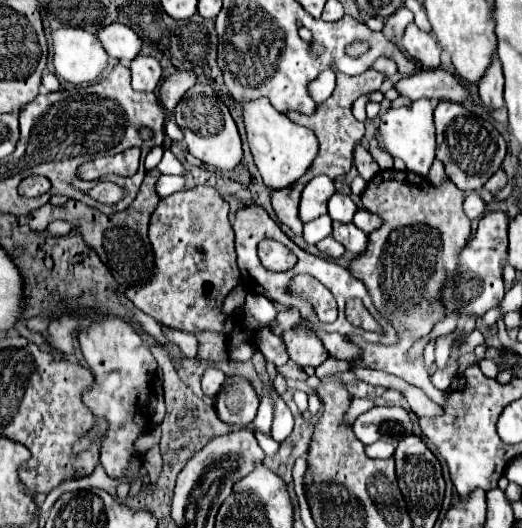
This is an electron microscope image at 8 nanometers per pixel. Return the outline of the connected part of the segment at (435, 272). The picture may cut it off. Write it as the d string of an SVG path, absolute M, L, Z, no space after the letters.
M385 170L385 172L379 172L365 188L365 192L361 194L361 202L363 202L363 208L367 208L369 212L377 214L383 224L381 228L377 228L375 232L369 234L369 244L367 244L367 250L355 258L347 270L351 272L351 276L355 276L357 280L361 280L373 300L373 306L375 310L393 324L393 328L397 330L397 342L391 344L391 346L383 346L383 344L373 344L373 342L367 342L365 338L361 336L351 336L351 344L355 344L361 354L357 358L351 358L351 360L337 360L333 356L329 356L325 362L323 362L315 370L315 375L322 379L335 370L353 370L353 368L373 368L373 370L383 370L383 372L389 372L389 374L395 374L399 378L403 378L405 382L425 390L425 394L443 406L443 390L439 392L431 380L429 380L429 374L423 366L423 358L417 356L415 360L409 358L409 350L411 346L415 344L415 340L421 340L423 336L427 336L433 326L445 316L445 304L443 304L443 298L441 298L441 290L445 286L445 280L457 272L459 268L459 254L461 250L469 244L469 238L471 238L471 220L463 214L463 204L465 196L463 192L451 182L451 180L445 180L439 188L433 188L425 178L421 176L413 176L413 172L397 172L397 170Z

